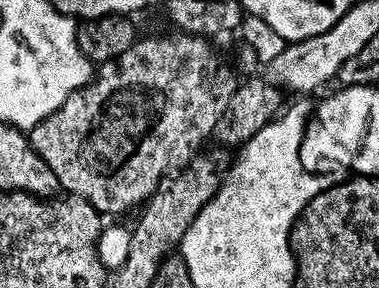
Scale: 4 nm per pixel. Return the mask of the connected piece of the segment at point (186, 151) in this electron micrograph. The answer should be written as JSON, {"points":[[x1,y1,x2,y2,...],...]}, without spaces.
{"points":[[179,33,174,36,147,37,144,41,143,38,136,39,133,47,129,47,129,51,117,55,117,59,102,62,98,66,97,72,82,89,70,93,65,99,65,103,61,103,61,107,57,107,57,111,53,111,53,115,41,119,41,123,37,123,29,130,31,146,35,148,37,155,41,155,41,159,49,167,49,171,53,171,56,182,62,188,64,185,67,188,64,190,68,194,83,197,91,206,98,209,100,214,123,213,126,209,133,208,134,205,139,204,140,206,143,202,146,202,164,177,168,176,172,171,182,169,192,157,200,152,199,144,206,137,210,138,214,134,225,107,229,107,229,95,233,95,237,84,236,70,231,65,230,67,227,66,219,58,218,51,211,46,214,44,208,38,192,37,189,33]]}

